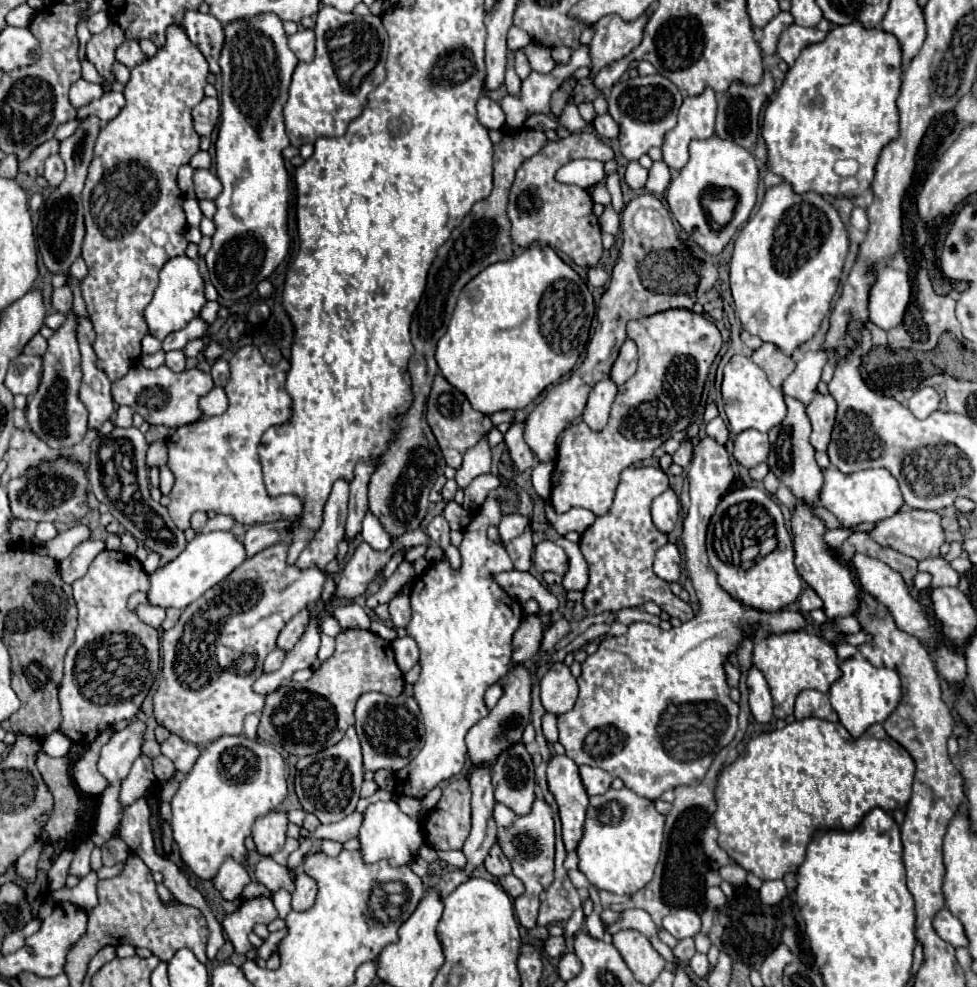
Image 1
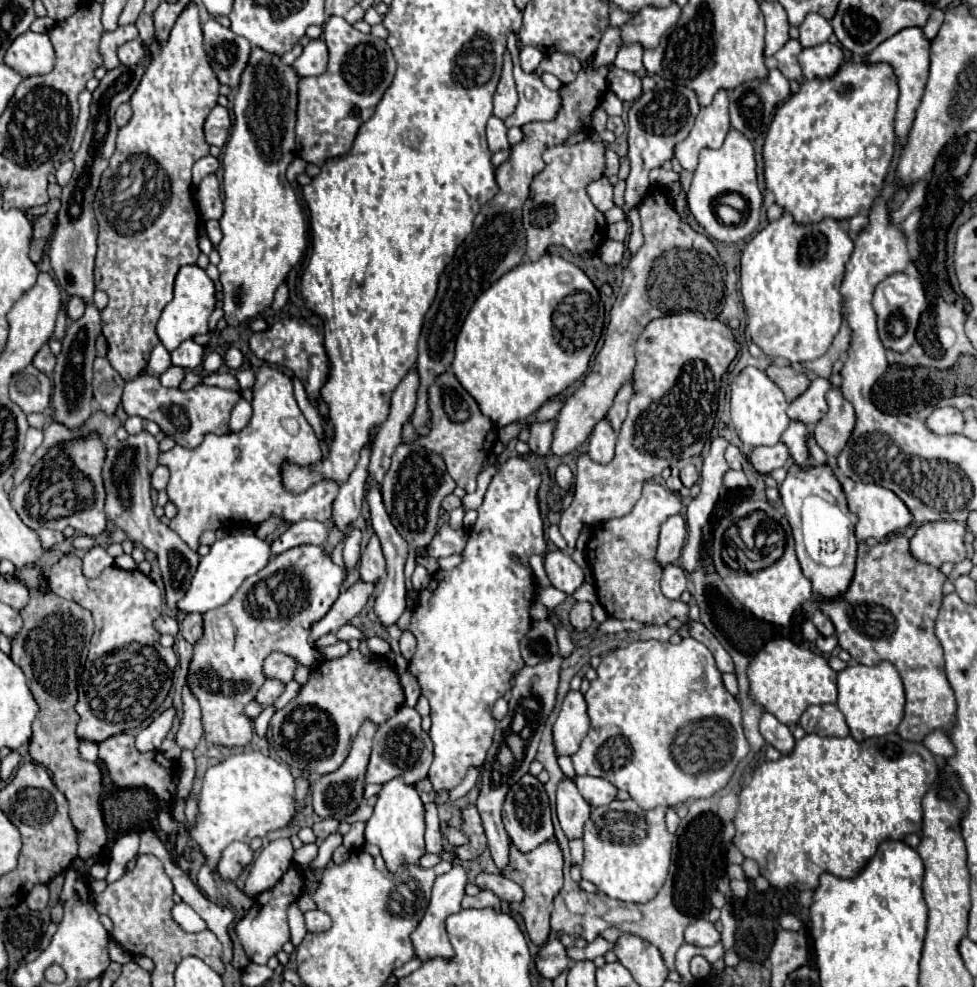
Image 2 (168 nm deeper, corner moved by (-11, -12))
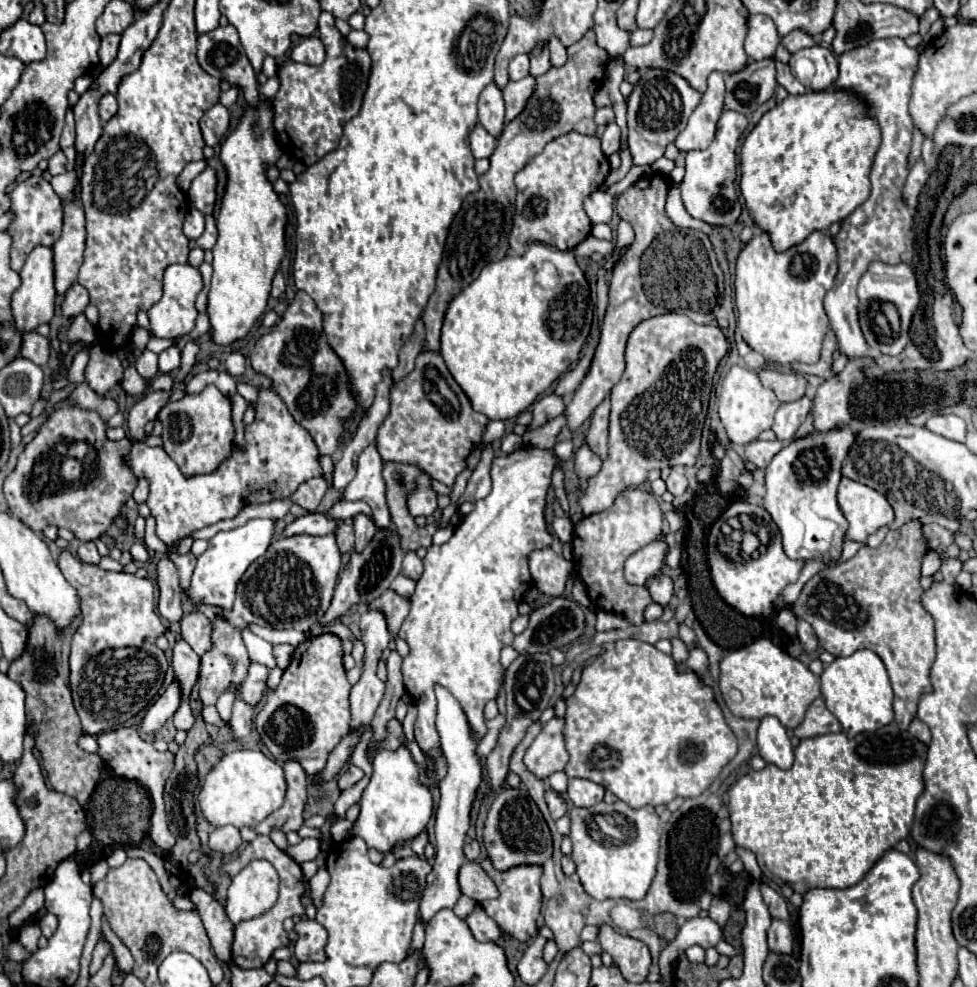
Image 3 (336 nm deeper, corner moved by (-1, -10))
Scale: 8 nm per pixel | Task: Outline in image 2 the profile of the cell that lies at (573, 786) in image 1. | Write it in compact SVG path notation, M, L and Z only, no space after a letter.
M564 778L558 784L556 794L558 794L558 800L556 800L558 820L564 834L568 836L568 840L582 838L582 830L584 830L586 820L590 818L592 806L582 798L572 778Z

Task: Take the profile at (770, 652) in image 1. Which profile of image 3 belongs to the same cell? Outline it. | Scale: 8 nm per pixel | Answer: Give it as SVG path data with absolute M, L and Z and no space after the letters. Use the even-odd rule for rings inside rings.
M760 638L744 648L724 652L720 660L720 692L738 718L756 718L776 716L786 728L796 728L804 720L806 708L820 696L818 678L796 658L788 656L782 648L772 644L768 638ZM730 690L740 692L740 700L730 698Z

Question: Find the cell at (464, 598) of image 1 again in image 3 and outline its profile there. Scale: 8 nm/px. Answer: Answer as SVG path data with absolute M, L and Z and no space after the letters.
M522 446L512 454L494 458L490 468L490 494L476 502L474 510L462 518L462 522L456 526L452 538L446 544L428 548L428 554L424 558L424 574L416 582L416 592L410 596L410 612L400 628L400 638L404 638L410 646L410 654L402 660L402 676L404 686L418 708L414 732L416 742L424 750L424 754L428 748L440 746L438 732L434 728L434 684L442 684L444 688L448 688L452 696L460 702L478 740L486 734L482 712L486 702L498 696L504 678L500 650L504 648L504 644L514 640L510 624L518 616L518 604L522 602L524 592L532 584L532 576L528 572L528 556L532 550L546 548L552 544L552 534L548 532L544 518L546 492L550 488L552 470L554 456L548 450L540 450L534 446Z

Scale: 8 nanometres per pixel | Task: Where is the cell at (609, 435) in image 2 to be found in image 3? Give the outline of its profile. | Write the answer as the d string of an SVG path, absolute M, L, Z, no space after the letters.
M582 446L576 452L576 474L580 480L588 480L596 476L600 472L600 466L602 466L602 460L588 446Z

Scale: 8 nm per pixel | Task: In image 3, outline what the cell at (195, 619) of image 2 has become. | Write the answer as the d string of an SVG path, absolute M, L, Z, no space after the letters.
M192 612L182 616L180 620L182 626L182 638L192 646L196 654L208 652L212 648L212 622L202 614L202 612Z

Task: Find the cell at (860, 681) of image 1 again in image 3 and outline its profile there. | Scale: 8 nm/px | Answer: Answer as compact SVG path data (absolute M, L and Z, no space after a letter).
M856 650L854 654L846 658L836 658L832 664L828 664L820 676L822 696L826 702L826 708L838 718L844 732L854 738L860 732L878 730L892 722L892 686L884 668L884 662L880 656L872 650Z

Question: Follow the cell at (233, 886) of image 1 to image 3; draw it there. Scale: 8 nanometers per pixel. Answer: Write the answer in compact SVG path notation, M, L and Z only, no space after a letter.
M220 826L210 834L210 848L224 852L224 854L234 854L238 846L242 844L240 832L234 826Z

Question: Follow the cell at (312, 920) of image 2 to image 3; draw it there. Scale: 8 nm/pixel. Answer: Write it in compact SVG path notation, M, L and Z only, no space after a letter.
M306 916L294 928L298 932L298 942L294 946L294 956L298 962L324 962L324 946L328 940L326 930Z

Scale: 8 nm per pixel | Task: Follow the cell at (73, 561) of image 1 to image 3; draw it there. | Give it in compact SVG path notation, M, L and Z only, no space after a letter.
M82 542L78 548L78 558L86 564L98 564L100 562L100 554L96 550L94 542Z

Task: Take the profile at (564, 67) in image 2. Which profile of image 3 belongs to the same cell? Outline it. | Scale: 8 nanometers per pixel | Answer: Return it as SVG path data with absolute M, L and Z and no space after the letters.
M552 36L552 40L548 44L550 44L550 60L552 60L552 64L562 66L566 62L566 46L556 36Z

